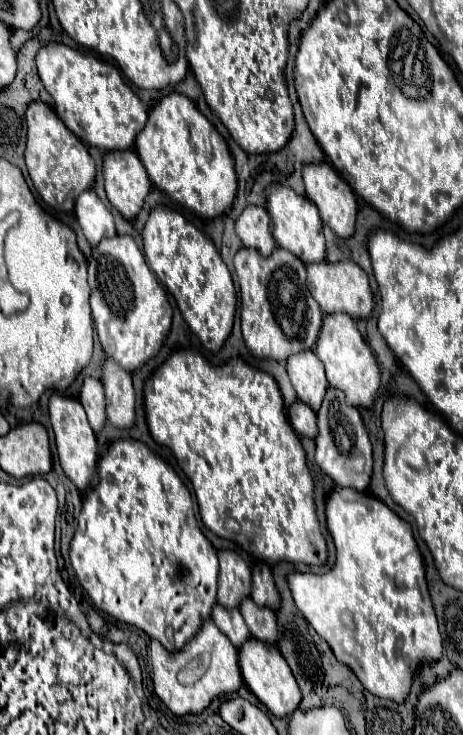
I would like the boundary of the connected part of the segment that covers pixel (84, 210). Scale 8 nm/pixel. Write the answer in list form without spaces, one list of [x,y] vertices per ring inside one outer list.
[[[84,190],[76,200],[76,218],[86,240],[96,246],[102,238],[116,236],[114,216],[94,190]]]

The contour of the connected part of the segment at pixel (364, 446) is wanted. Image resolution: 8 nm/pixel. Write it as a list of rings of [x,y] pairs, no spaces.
[[[328,388],[322,408],[318,410],[318,436],[316,436],[316,464],[326,472],[338,486],[366,492],[372,476],[372,442],[364,426],[358,408],[346,402],[342,390]]]

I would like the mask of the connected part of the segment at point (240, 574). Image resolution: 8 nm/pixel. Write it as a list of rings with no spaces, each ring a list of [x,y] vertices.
[[[218,550],[218,558],[218,604],[226,608],[238,608],[242,598],[250,596],[250,568],[234,550]]]

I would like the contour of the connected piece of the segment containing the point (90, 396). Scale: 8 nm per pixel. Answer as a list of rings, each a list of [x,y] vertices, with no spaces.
[[[86,376],[80,390],[80,402],[88,414],[88,422],[92,430],[100,432],[106,422],[106,402],[104,402],[104,392],[102,392],[102,382]]]

